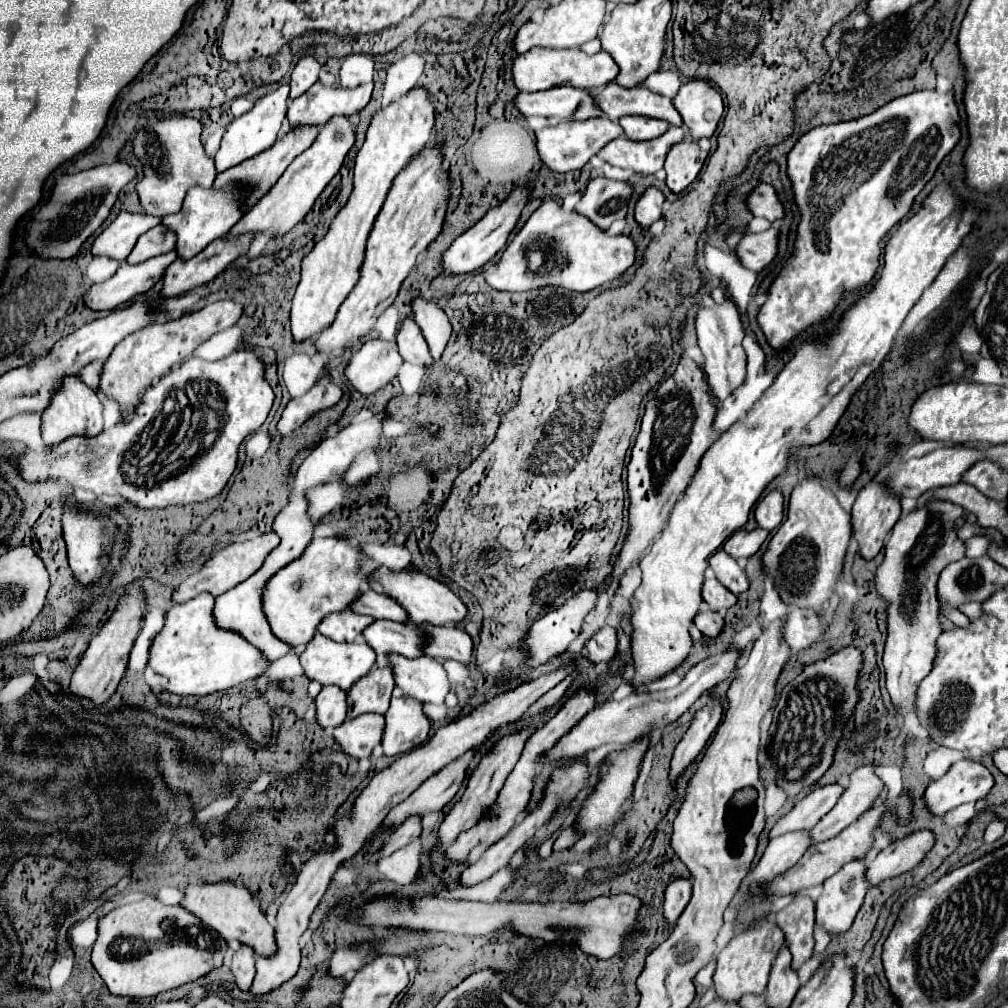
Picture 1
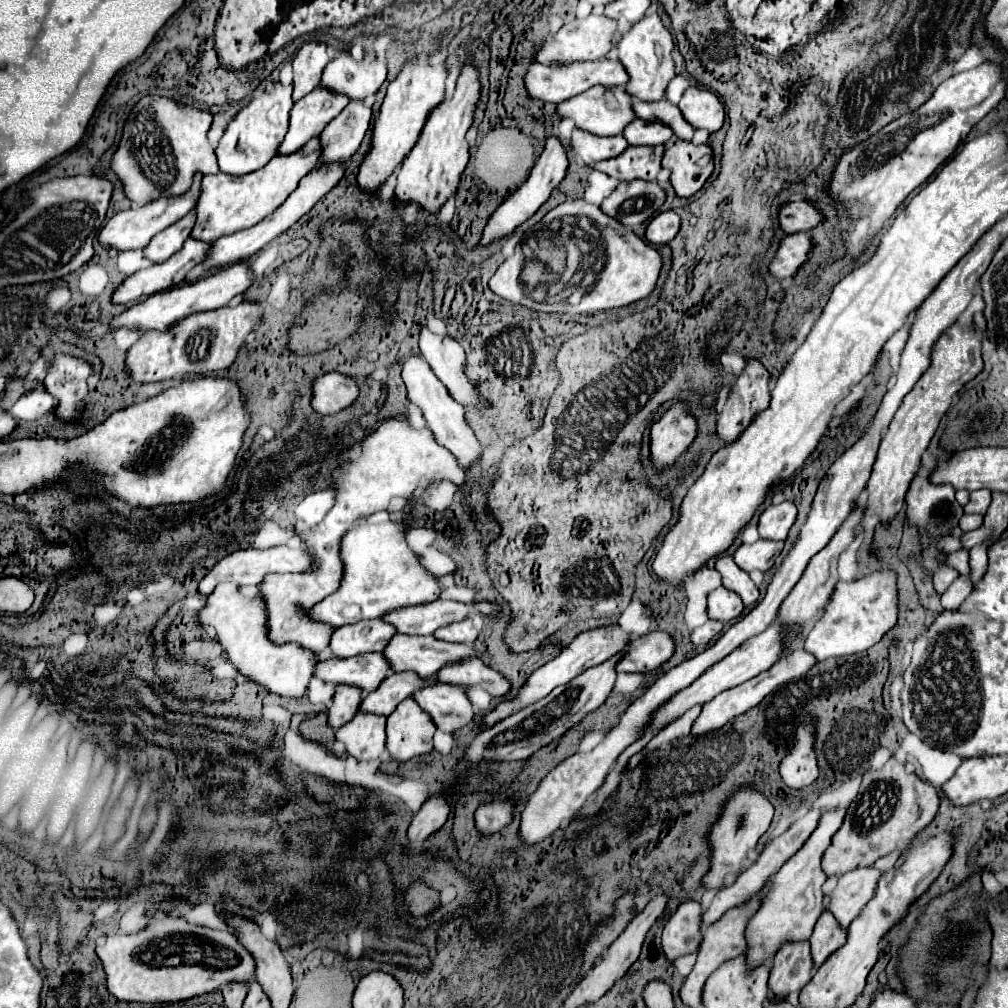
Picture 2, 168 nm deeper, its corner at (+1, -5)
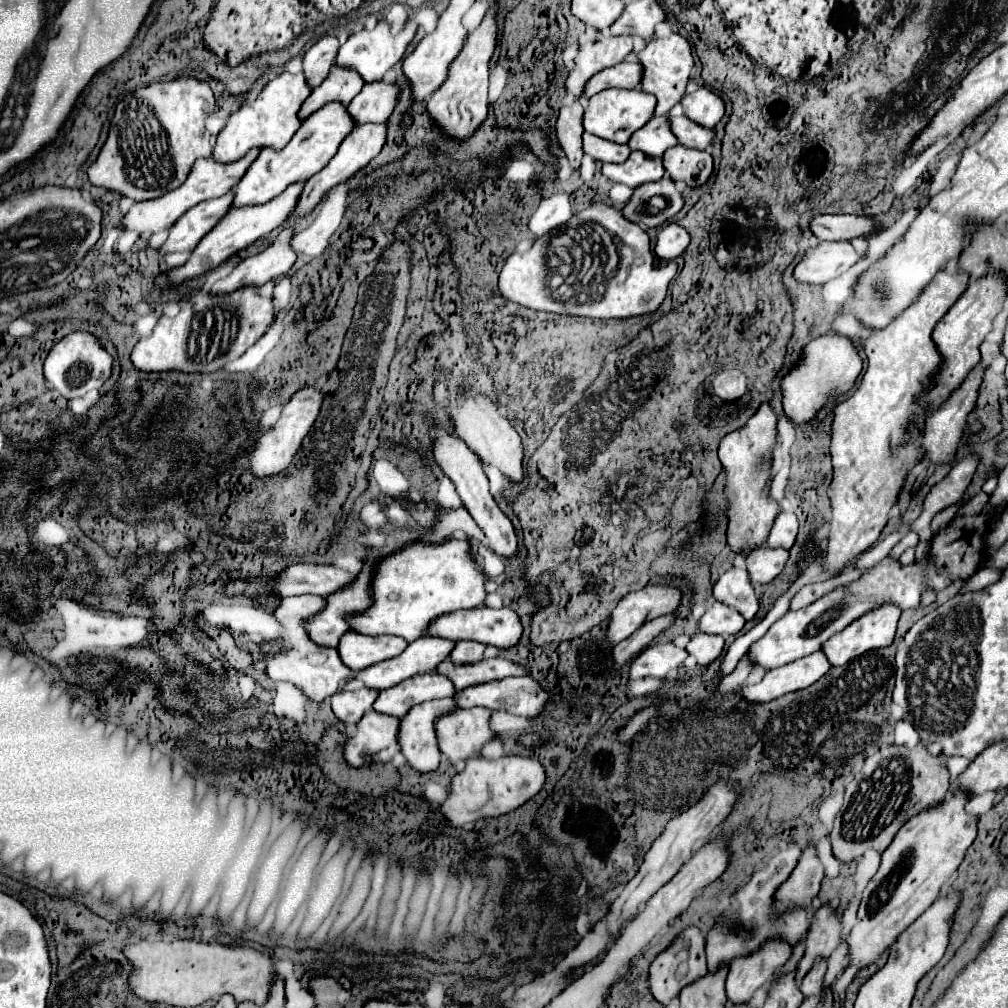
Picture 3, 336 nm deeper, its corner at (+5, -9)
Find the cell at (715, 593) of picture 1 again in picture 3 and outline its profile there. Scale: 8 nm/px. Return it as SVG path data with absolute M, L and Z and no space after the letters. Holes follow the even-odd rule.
M714 601L700 619L700 631L730 637L736 635L744 627L744 623L746 619L736 613L736 609L724 607L722 601Z

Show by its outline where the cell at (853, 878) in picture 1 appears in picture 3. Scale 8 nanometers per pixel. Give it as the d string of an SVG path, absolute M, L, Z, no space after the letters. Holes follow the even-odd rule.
M828 959L824 961L816 961L816 965L812 965L812 969L806 973L806 977L800 983L800 991L804 995L816 995L822 989L822 981L826 975L826 967L828 967Z

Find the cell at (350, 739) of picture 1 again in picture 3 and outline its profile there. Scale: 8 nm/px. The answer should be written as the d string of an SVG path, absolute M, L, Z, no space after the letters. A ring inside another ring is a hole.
M368 711L356 725L356 731L344 739L342 755L350 767L390 761L400 749L396 745L398 719L392 715Z

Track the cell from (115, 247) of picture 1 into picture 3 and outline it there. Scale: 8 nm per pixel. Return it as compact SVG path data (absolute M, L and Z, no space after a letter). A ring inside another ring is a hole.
M252 149L248 153L248 157L242 157L236 163L228 163L228 165L220 165L214 159L198 159L188 175L188 179L174 191L166 193L164 197L158 199L148 199L148 201L138 201L130 207L130 211L122 217L122 229L126 231L136 231L140 237L150 237L162 229L172 227L190 207L206 201L206 199L214 199L214 197L222 197L226 195L232 185L236 185L236 181L240 181L240 177L244 175L244 171L248 169L248 165L256 159L256 155L260 153L260 149Z

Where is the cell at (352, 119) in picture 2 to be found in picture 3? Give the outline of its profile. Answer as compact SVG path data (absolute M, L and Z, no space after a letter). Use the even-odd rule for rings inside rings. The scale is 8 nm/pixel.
M370 83L364 85L362 91L354 97L354 101L348 105L348 115L358 125L366 123L384 123L398 99L398 87L392 83Z

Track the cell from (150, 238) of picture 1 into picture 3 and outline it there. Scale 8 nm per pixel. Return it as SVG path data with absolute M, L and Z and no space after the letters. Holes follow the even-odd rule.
M226 193L224 197L216 197L210 201L202 201L196 205L196 209L190 209L176 221L176 225L170 229L168 239L160 245L160 253L176 253L176 251L192 251L196 243L228 213L228 207L232 203L232 193Z

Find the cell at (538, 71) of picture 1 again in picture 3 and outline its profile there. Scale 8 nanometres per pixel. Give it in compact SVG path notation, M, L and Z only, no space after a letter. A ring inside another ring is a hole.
M622 61L614 67L602 69L600 73L592 75L588 85L584 87L584 93L580 97L582 105L586 105L586 101L610 87L618 87L618 89L636 89L640 83L640 75L642 75L642 67L638 61Z

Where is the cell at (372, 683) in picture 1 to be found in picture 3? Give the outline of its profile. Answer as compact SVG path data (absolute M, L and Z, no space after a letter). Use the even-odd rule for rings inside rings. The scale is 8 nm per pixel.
M426 673L420 677L412 677L394 685L392 689L380 691L380 697L374 701L374 709L392 717L402 717L412 705L430 699L444 699L456 693L450 679L438 673Z

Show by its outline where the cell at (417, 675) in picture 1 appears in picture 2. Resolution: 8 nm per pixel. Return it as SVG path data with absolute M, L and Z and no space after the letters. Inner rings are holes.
M432 685L432 689L416 693L414 699L444 733L456 733L474 719L474 709L466 691L456 689L456 685Z

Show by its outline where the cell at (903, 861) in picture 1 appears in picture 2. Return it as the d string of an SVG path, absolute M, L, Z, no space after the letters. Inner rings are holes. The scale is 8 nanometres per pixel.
M854 869L840 877L834 891L828 895L826 909L834 915L836 923L846 929L850 921L860 913L862 905L872 899L876 889L876 881L880 877L880 869Z

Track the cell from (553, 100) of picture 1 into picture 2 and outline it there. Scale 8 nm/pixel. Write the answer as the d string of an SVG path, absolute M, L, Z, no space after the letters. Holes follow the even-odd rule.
M596 85L596 87L588 89L586 93L560 103L558 113L562 117L570 117L578 129L590 131L600 137L620 135L626 129L626 125L636 119L636 113L632 109L632 95L624 87L604 87L604 85Z

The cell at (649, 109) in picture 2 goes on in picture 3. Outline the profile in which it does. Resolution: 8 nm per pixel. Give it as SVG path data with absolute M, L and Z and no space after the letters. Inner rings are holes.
M668 115L668 123L672 125L672 133L676 135L678 143L692 149L710 149L714 131L704 129L698 123L692 123L688 117L672 117Z

